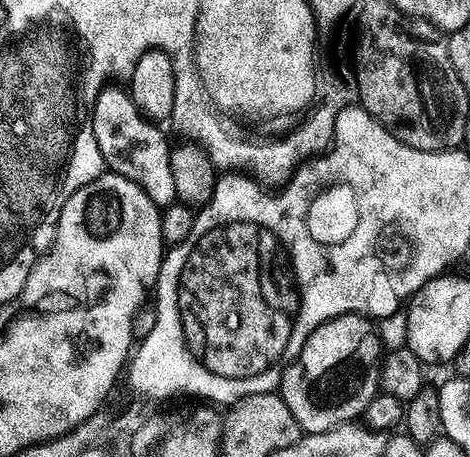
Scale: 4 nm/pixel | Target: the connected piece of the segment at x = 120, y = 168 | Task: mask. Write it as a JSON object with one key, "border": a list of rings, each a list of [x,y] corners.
{"border":[[[105,87],[92,111],[96,150],[102,154],[107,171],[117,172],[134,182],[156,203],[157,208],[163,210],[169,204],[177,203],[174,174],[170,170],[170,143],[160,129],[163,127],[141,114],[125,89],[123,92],[120,88],[112,87]]]}

